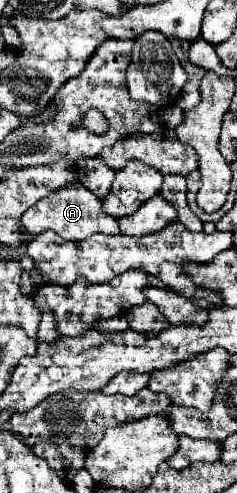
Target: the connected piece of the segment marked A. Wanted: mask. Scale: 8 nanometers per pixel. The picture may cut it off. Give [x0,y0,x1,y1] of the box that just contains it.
[21,182,119,240]

